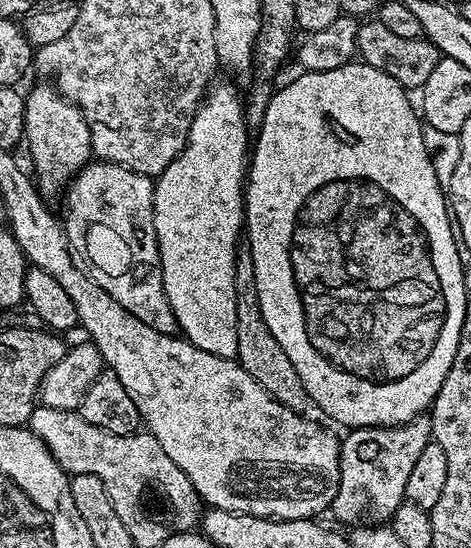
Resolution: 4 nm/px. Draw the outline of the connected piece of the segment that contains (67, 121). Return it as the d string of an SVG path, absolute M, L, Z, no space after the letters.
M55 85L36 86L24 100L24 137L28 154L36 161L34 181L41 195L50 196L65 189L93 157L90 128L73 102L63 98Z

